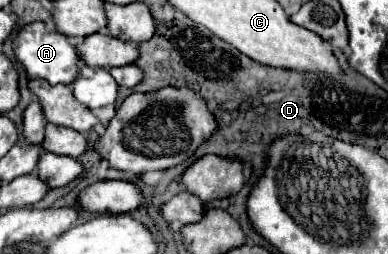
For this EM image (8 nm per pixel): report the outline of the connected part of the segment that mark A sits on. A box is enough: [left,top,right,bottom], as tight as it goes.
[16,22,82,84]

